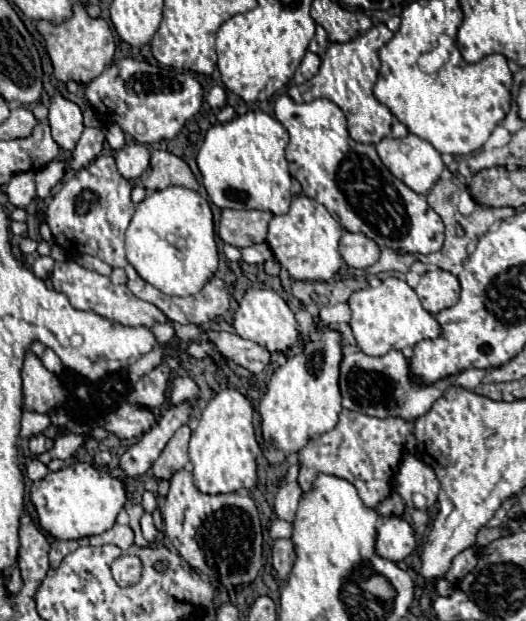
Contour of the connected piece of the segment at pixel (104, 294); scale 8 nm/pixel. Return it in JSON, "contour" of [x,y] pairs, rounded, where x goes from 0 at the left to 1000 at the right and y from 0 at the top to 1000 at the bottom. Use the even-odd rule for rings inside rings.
{"contour":[[[108,420],[105,430],[101,430],[101,440],[97,440],[97,456],[101,456],[101,465],[112,469],[112,472],[124,472],[135,485],[135,491],[143,498],[154,498],[154,501],[181,501],[211,517],[222,517],[230,523],[276,523],[276,527],[287,527],[295,517],[317,517],[314,507],[287,488],[279,485],[268,485],[260,481],[245,465],[241,459],[215,459],[207,452],[207,446],[200,443],[188,443],[184,436],[169,436],[154,427],[146,427],[143,420]]]}

